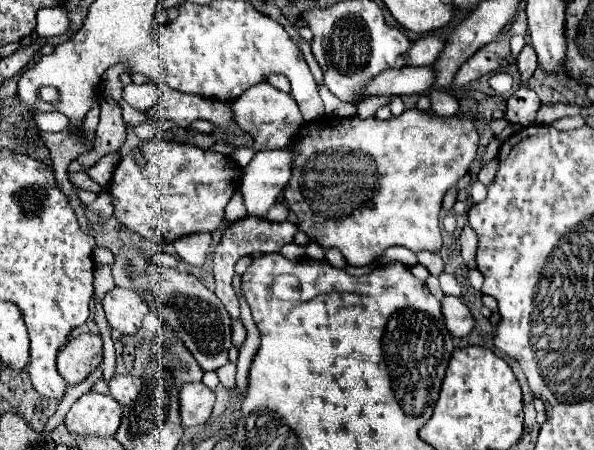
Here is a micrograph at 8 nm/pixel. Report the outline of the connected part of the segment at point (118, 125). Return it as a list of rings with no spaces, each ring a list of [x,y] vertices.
[[[103,96],[99,100],[99,106],[101,118],[94,137],[94,148],[91,153],[82,154],[77,159],[84,169],[92,167],[109,152],[117,152],[125,142],[125,122],[121,116],[121,106],[109,96]]]

